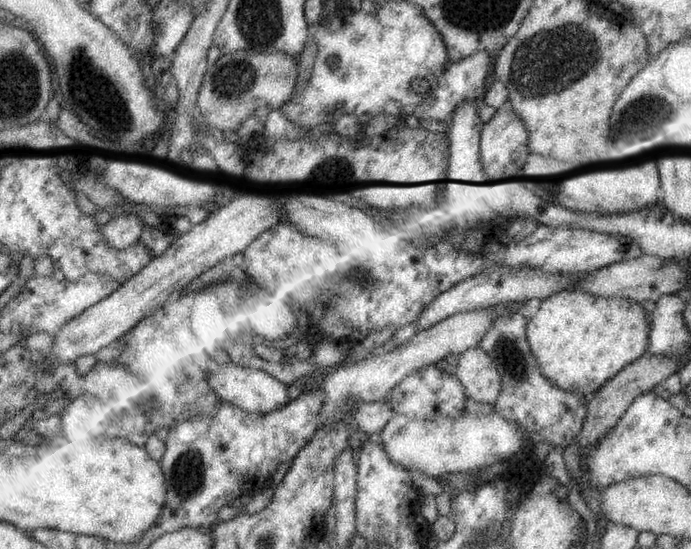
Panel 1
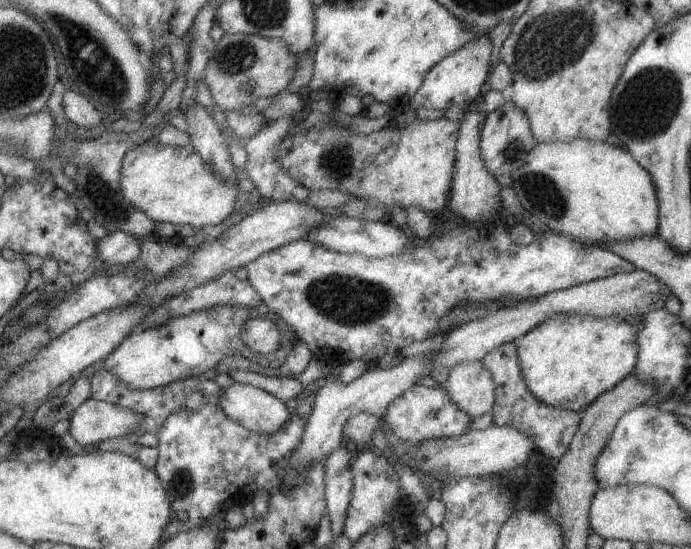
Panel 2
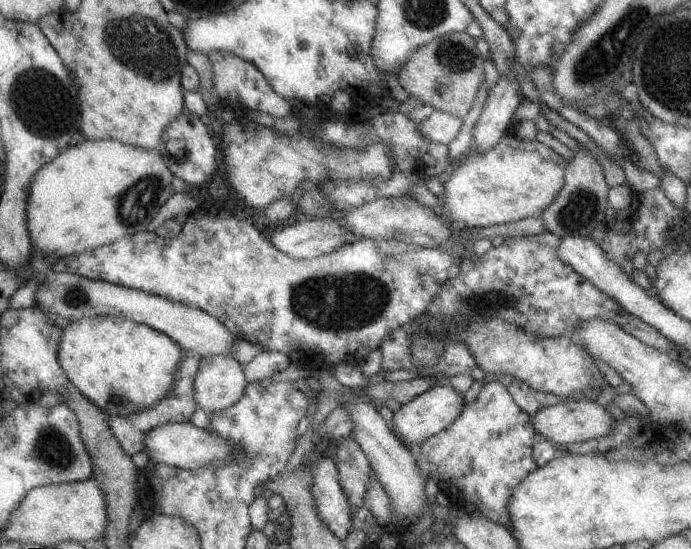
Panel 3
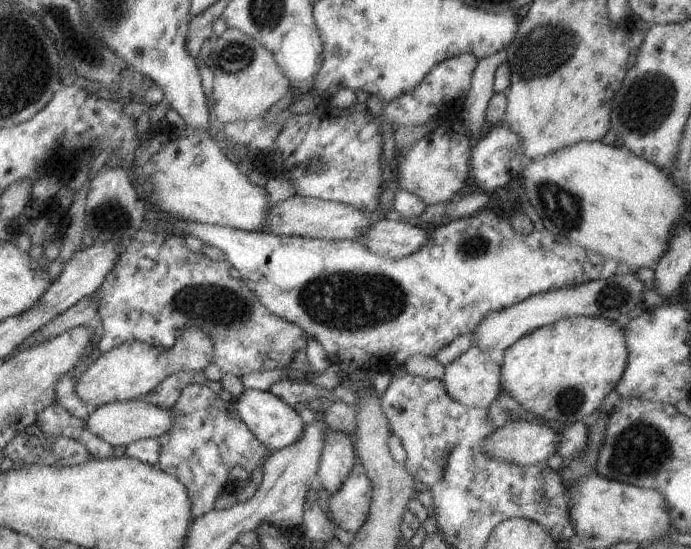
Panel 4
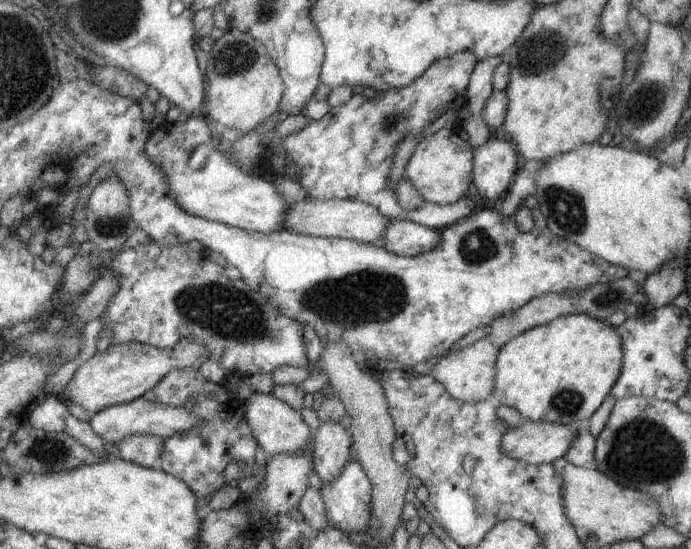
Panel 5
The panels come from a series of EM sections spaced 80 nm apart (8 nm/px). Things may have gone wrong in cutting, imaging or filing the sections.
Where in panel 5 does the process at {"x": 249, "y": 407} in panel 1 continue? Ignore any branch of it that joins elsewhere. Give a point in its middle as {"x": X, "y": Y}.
{"x": 277, "y": 428}

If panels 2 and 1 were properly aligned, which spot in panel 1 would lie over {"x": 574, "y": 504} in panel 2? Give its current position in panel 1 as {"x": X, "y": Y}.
{"x": 579, "y": 494}

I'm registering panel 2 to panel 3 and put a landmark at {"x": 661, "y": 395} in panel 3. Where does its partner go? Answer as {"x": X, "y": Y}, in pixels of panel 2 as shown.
{"x": 29, "y": 395}

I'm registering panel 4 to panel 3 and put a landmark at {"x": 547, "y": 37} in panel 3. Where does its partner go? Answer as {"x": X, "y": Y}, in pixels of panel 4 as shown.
{"x": 143, "y": 37}

